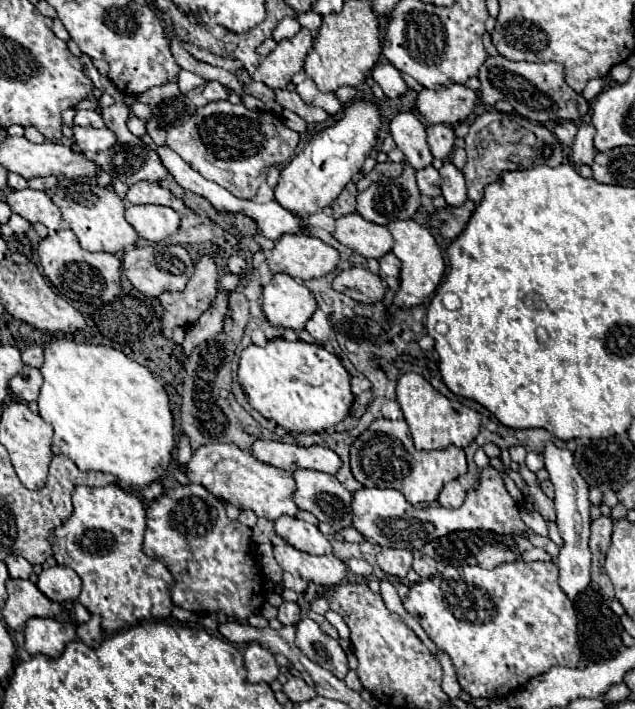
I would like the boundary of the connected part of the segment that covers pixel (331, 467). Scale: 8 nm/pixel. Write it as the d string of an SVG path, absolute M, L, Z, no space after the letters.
M259 439L253 443L253 455L259 461L269 463L283 471L313 469L313 471L323 471L323 473L335 475L343 465L341 457L335 451L331 451L329 447L319 447L319 445L299 447L299 445L287 445L287 443Z

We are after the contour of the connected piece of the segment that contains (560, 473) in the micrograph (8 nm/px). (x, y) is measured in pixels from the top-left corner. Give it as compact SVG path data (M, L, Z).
M553 443L545 445L543 451L545 469L549 471L549 479L555 489L555 509L557 509L557 527L563 537L563 545L557 557L559 565L559 585L563 593L575 601L575 597L589 585L591 581L591 551L589 551L589 533L591 533L591 517L589 517L589 485L577 473L573 465L573 455L567 449L559 449Z

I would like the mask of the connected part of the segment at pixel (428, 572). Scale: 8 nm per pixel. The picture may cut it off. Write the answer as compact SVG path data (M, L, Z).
M413 551L413 569L425 579L425 577L433 577L437 573L437 563L431 557L423 555L421 551Z

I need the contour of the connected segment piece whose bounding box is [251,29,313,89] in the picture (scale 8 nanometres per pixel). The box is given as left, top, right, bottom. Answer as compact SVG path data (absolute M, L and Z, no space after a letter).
M301 29L295 37L285 39L285 41L279 41L279 43L277 43L277 49L271 51L271 53L257 65L257 69L255 69L255 73L251 75L251 79L265 83L269 89L285 89L287 83L291 81L291 77L303 69L303 59L305 59L305 55L307 55L307 51L311 49L311 43L313 43L313 37L311 37L311 31L309 31L309 29Z

